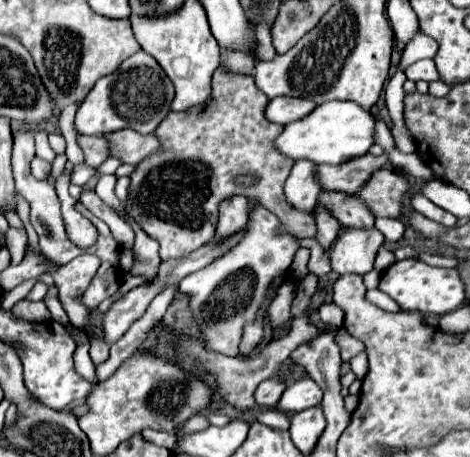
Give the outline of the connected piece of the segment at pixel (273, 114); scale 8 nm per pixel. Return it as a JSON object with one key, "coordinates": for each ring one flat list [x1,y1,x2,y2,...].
{"coordinates":[[274,97,268,101,264,115,268,117,268,121,278,123,278,125,286,125,290,121,298,121,300,117,308,115,312,109,316,107,314,101,310,99,296,99,296,97]]}

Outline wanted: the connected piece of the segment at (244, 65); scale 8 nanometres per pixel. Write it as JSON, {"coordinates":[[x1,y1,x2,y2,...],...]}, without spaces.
{"coordinates":[[228,51,222,53,224,61,224,69,228,69,230,73,240,73,240,75,252,75,254,71,254,63,256,59,252,57,252,53,236,53,236,51]]}

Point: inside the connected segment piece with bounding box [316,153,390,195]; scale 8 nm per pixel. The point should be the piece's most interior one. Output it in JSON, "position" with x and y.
{"position":[346,178]}

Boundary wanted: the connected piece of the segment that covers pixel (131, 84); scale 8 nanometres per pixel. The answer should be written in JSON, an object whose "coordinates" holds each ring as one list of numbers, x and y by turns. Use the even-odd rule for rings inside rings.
{"coordinates":[[132,55,120,65,116,73,96,81,96,85,92,87,92,91,76,111,74,127,80,135,102,135,124,127,132,127,140,133,152,133,158,127,158,123,166,117,166,113,170,111,170,103,174,99,172,81,166,77,164,71,156,79,150,73,142,73,138,57,142,55],[154,83,160,83,162,91,158,95,150,93,154,91]]}

